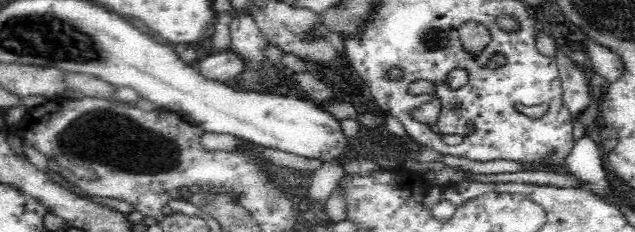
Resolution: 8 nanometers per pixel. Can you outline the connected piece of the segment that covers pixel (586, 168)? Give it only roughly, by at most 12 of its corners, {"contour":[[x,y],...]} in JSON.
{"contour":[[590,137],[576,141],[567,173],[604,197],[608,187],[598,145]]}

